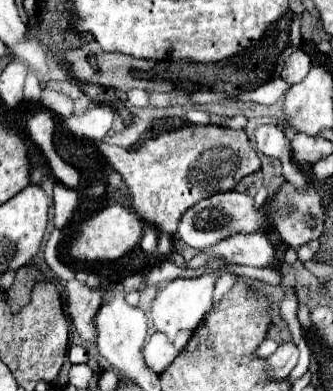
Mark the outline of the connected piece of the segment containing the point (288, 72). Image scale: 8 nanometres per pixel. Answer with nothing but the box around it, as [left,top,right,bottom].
[279,49,311,85]

